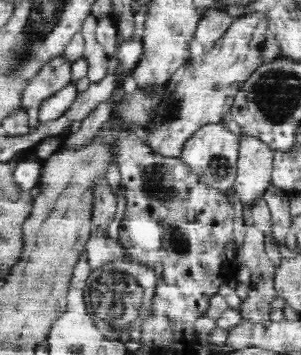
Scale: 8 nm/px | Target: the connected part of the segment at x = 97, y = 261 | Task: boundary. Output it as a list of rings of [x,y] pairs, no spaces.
[[[93,226],[93,236],[87,243],[86,252],[87,264],[91,270],[97,270],[106,264],[125,258],[125,248],[121,246],[121,243],[103,236],[101,230],[97,230],[95,226]]]

